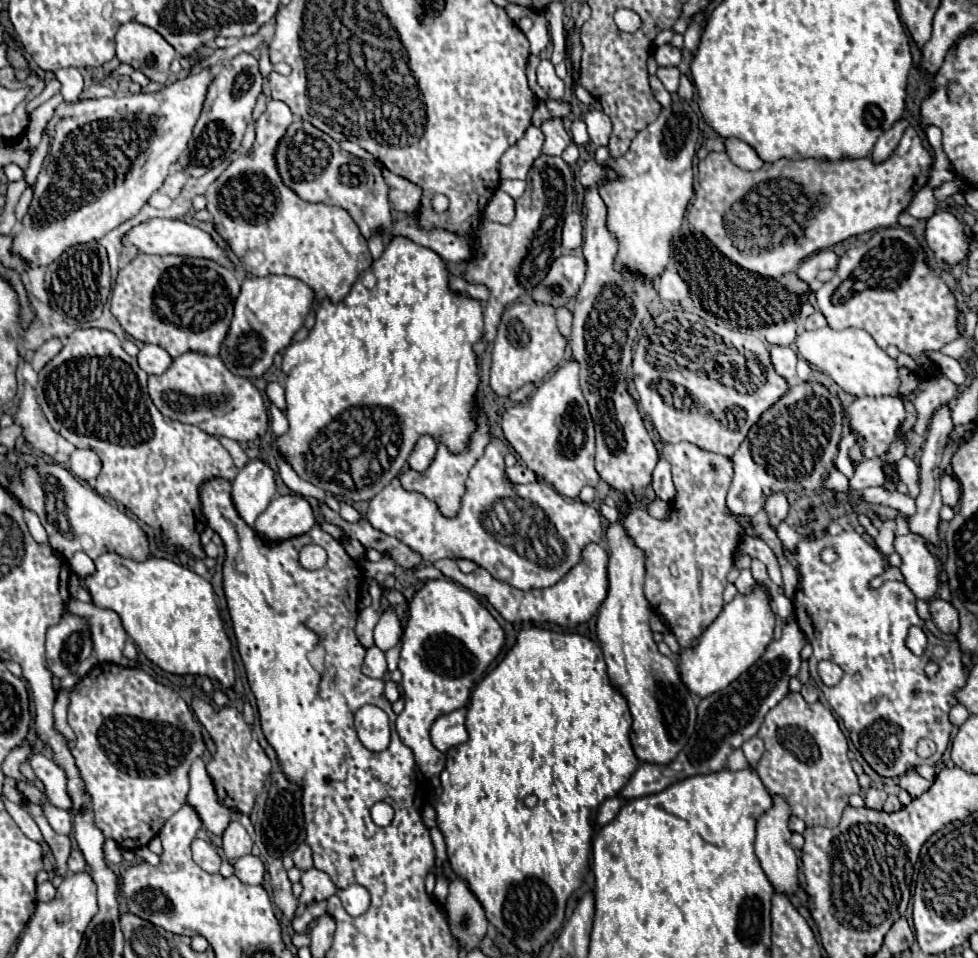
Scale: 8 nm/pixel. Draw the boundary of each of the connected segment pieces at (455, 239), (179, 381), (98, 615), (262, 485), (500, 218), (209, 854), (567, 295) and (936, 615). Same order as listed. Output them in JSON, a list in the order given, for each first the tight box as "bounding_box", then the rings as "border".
[{"bounding_box":[276,119,470,263],"border":[[[296,119],[288,127],[288,131],[276,151],[276,163],[280,169],[282,181],[292,191],[296,191],[304,201],[338,205],[338,207],[346,209],[366,239],[370,239],[374,233],[382,233],[386,237],[402,235],[422,247],[432,249],[444,261],[462,263],[462,261],[468,261],[468,257],[470,257],[470,239],[466,239],[466,237],[460,237],[460,235],[444,231],[444,229],[426,231],[420,227],[408,227],[408,221],[392,221],[390,203],[386,197],[388,187],[386,187],[380,169],[374,163],[368,163],[360,157],[354,157],[354,155],[342,151],[340,145],[332,137],[328,137],[324,131],[316,129],[308,121]]]},{"bounding_box":[148,353,268,443],"border":[[[202,353],[176,357],[166,373],[148,377],[148,395],[164,417],[196,425],[208,435],[246,443],[264,435],[268,425],[268,411],[260,391],[248,379],[232,375],[218,357]]]},{"bounding_box":[68,597,126,663],"border":[[[74,597],[70,599],[68,609],[88,621],[98,661],[118,663],[122,659],[122,649],[126,643],[126,631],[120,623],[120,617],[110,609],[100,609],[92,603],[80,603]]]},{"bounding_box":[232,461,276,525],"border":[[[250,461],[240,469],[232,483],[232,503],[246,525],[254,525],[256,517],[268,507],[276,495],[274,473],[262,461]]]},{"bounding_box":[484,189,514,225],"border":[[[498,189],[494,193],[494,197],[490,199],[490,203],[486,205],[484,215],[490,221],[498,221],[498,223],[506,225],[512,223],[512,219],[514,219],[514,199],[508,193]]]},{"bounding_box":[192,839,222,873],"border":[[[194,839],[192,841],[192,857],[208,873],[218,873],[220,863],[222,863],[220,855],[212,847],[212,843],[208,843],[204,839]]]},{"bounding_box":[532,255,586,307],"border":[[[580,255],[558,257],[548,275],[532,291],[532,297],[540,303],[550,303],[552,307],[566,305],[578,293],[586,269],[586,261]]]},{"bounding_box":[930,599,960,635],"border":[[[932,599],[930,601],[930,613],[932,613],[932,619],[934,619],[936,627],[942,633],[952,633],[952,635],[958,633],[960,621],[958,621],[956,607],[952,603],[948,603],[944,599]]]}]

